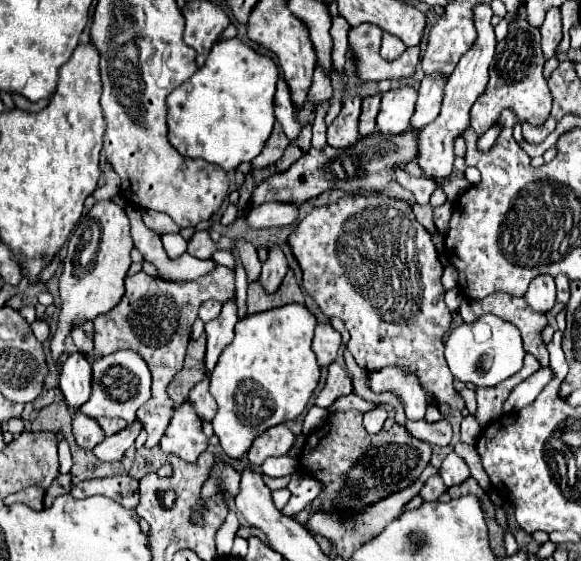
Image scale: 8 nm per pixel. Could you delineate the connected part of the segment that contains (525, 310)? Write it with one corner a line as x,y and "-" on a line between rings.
493,293
479,301
465,299
459,307
459,313
465,323
473,323
487,313
513,323
521,331
525,351
535,355
541,365
549,365
549,353
545,343
541,341
541,331
547,325
547,317
533,311
523,297
513,297
509,293

